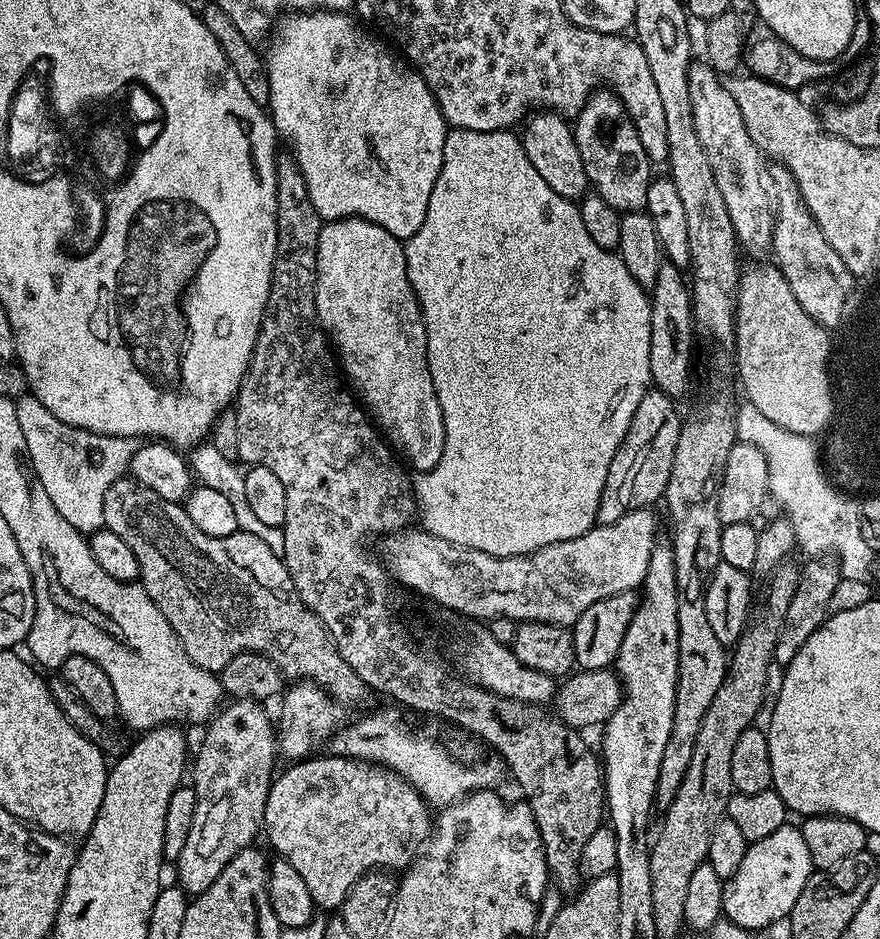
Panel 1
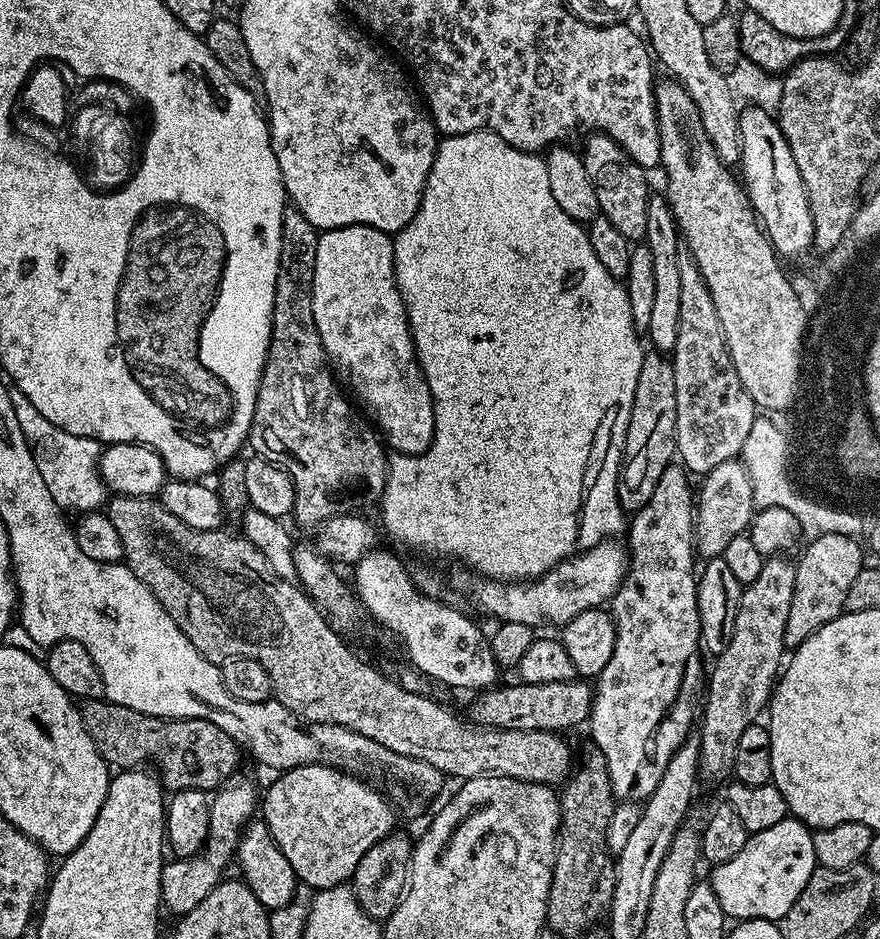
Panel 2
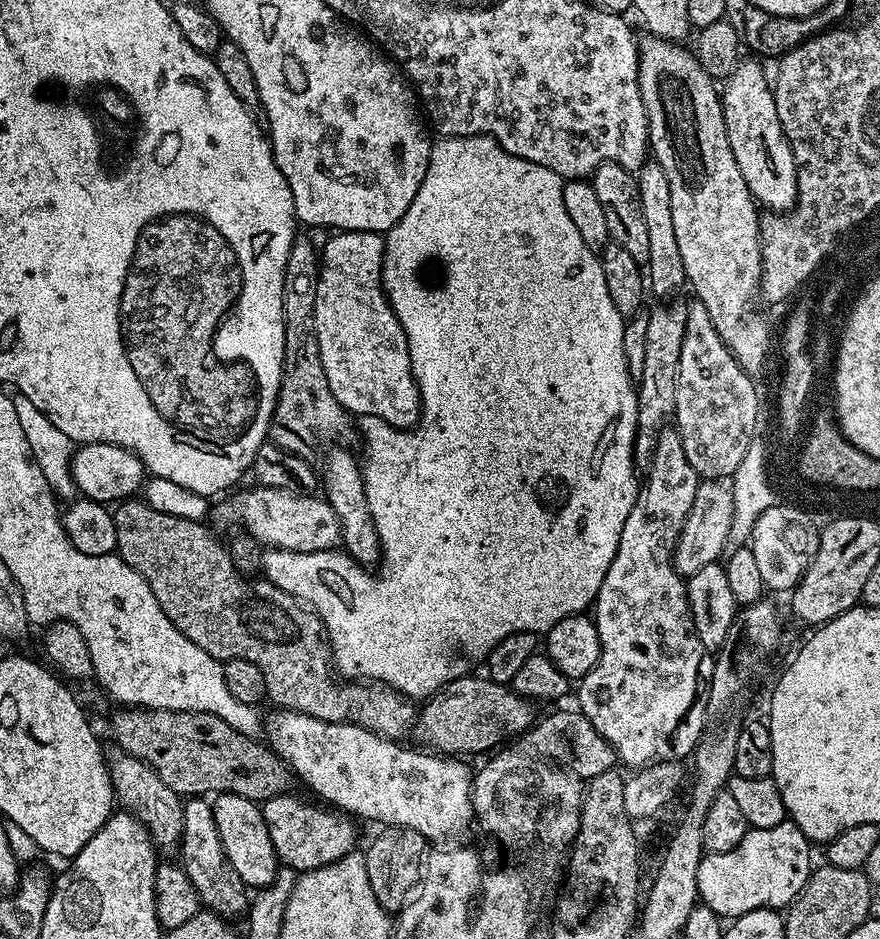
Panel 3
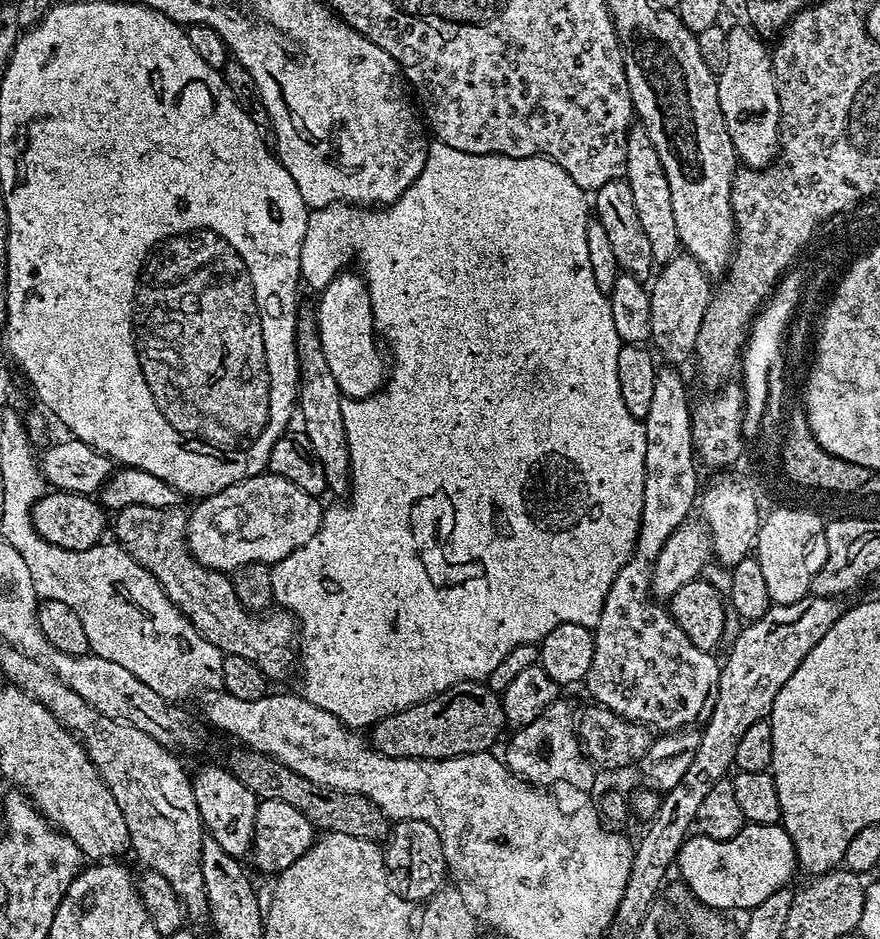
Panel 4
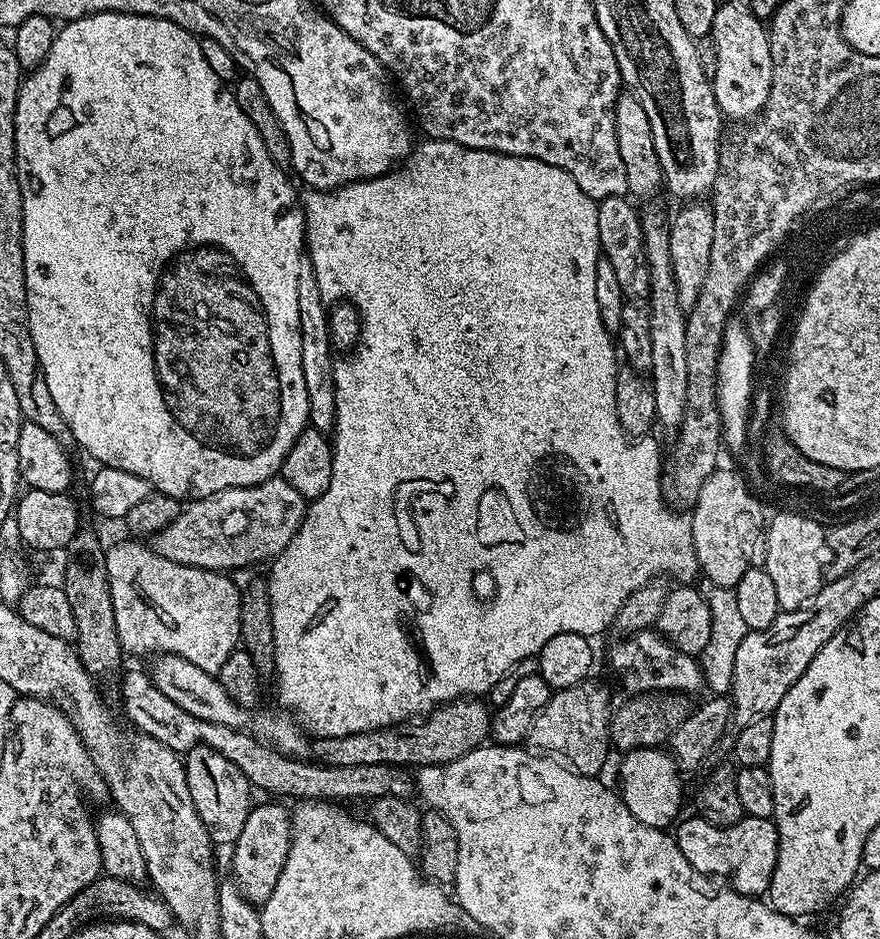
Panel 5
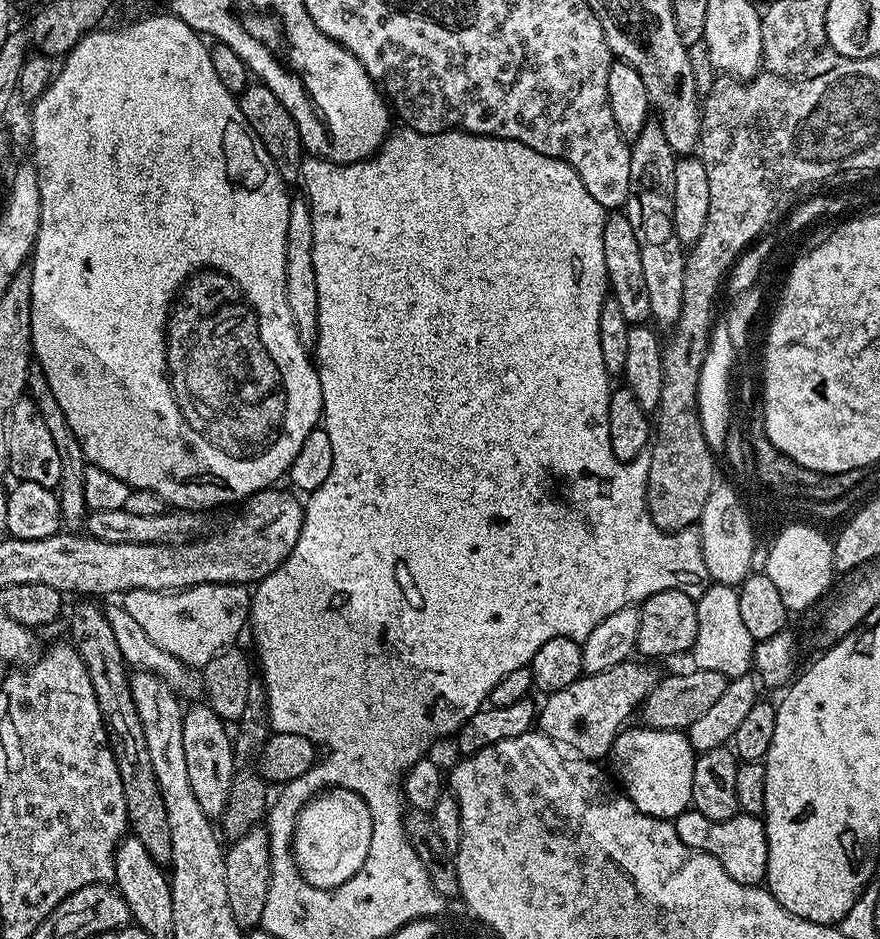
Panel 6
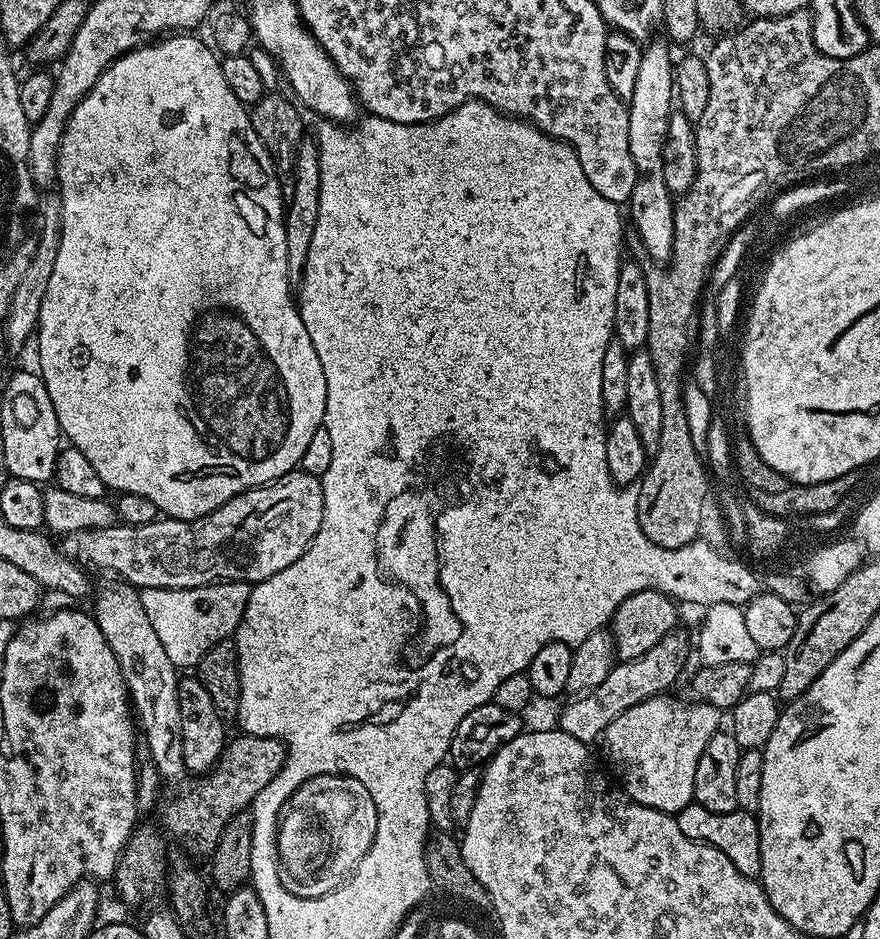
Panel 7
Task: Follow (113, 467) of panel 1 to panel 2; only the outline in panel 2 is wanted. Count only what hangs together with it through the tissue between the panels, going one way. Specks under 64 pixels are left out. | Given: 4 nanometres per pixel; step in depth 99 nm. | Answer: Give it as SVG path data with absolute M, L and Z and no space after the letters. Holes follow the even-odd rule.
M15 387L10 391L10 406L14 406L14 415L18 417L18 426L22 426L22 434L30 446L34 466L38 466L38 474L42 474L42 482L46 482L46 490L50 490L54 502L68 514L87 514L103 509L106 489L98 467L102 451L100 441L70 434L54 426L54 422L46 422L46 418L34 410L30 398Z

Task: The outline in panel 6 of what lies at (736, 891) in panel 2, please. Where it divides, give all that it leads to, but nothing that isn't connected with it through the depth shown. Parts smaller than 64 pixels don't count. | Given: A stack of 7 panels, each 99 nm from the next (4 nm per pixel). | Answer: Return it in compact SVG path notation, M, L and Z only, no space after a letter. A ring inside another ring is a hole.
M695 810L683 812L676 817L676 833L686 846L694 850L702 850L718 862L722 862L722 870L743 884L759 885L768 874L768 835L764 829L764 821L759 816L738 814L725 820L711 820Z

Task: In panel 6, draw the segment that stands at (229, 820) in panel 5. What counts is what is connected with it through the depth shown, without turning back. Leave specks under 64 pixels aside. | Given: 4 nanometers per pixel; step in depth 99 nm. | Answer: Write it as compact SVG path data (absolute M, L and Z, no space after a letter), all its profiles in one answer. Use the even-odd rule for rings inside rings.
M200 702L196 705L197 708L189 707L185 711L182 722L182 747L186 750L186 770L190 774L190 787L194 790L194 798L198 798L198 806L202 806L202 810L209 818L216 818L227 805L228 796L231 794L232 777L237 770L234 764L233 737L224 729L227 728L225 721L220 720L218 714L214 714L214 710L209 708L207 703Z

